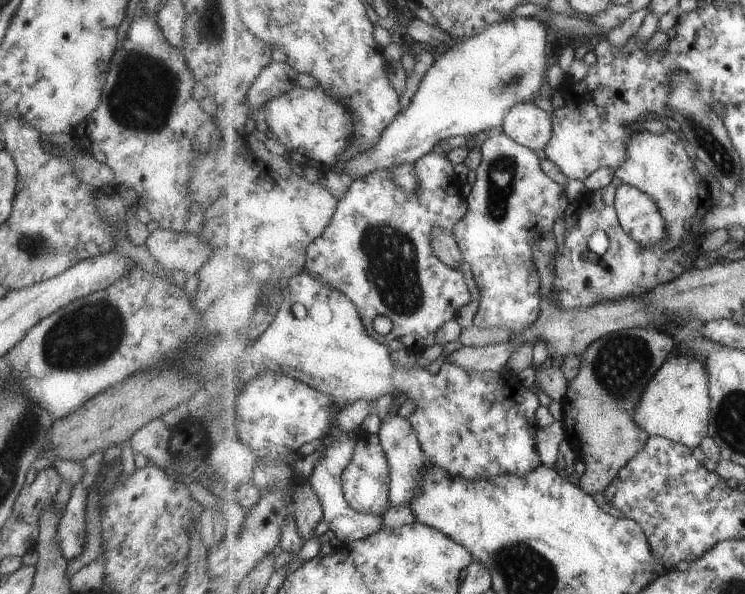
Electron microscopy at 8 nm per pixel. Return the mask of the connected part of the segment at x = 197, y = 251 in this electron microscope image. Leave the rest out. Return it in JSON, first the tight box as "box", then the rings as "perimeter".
{"box":[144,227,210,277],"perimeter":[[[157,227],[147,235],[144,245],[149,254],[159,263],[167,272],[172,270],[184,272],[187,277],[195,274],[210,259],[210,246],[198,236],[198,232],[180,233],[171,229],[161,229]]]}

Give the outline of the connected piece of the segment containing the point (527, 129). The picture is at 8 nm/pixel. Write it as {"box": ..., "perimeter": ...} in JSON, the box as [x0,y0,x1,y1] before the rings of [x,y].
{"box":[503,101,554,150],"perimeter":[[[532,101],[517,103],[505,117],[503,128],[513,140],[533,150],[544,150],[554,130],[552,115]]]}

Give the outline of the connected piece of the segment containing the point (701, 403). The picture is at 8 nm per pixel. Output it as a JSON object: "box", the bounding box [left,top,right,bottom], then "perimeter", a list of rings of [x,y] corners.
{"box":[634,352,712,449],"perimeter":[[[679,352],[674,353],[649,381],[634,416],[636,423],[650,436],[665,437],[692,449],[699,447],[708,435],[711,418],[712,396],[707,365]]]}

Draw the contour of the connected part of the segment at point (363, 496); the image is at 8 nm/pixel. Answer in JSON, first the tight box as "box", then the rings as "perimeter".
{"box":[343,433,391,515],"perimeter":[[[363,433],[357,436],[352,463],[345,469],[343,477],[344,495],[355,510],[365,514],[384,515],[391,508],[390,462],[383,445],[377,438],[371,438]]]}

